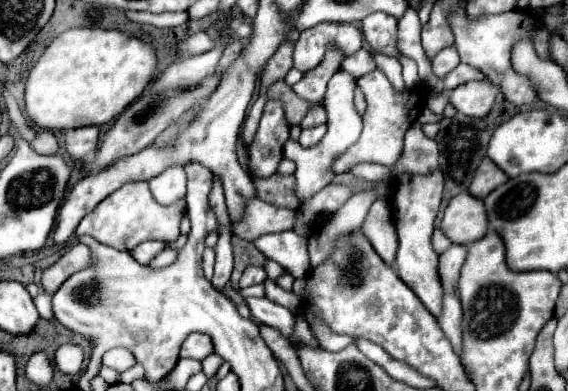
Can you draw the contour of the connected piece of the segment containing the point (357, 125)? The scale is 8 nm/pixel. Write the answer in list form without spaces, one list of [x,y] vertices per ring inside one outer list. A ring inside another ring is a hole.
[[[338,71],[332,75],[332,79],[328,81],[328,91],[324,97],[324,109],[328,115],[328,133],[322,137],[322,141],[314,147],[302,147],[298,141],[288,139],[288,143],[284,143],[284,157],[292,159],[296,163],[296,195],[306,201],[310,199],[314,193],[318,193],[322,187],[326,187],[334,173],[330,171],[332,161],[342,155],[358,137],[362,131],[362,119],[352,103],[352,95],[354,95],[354,87],[356,81],[354,77],[350,77],[346,71]]]

